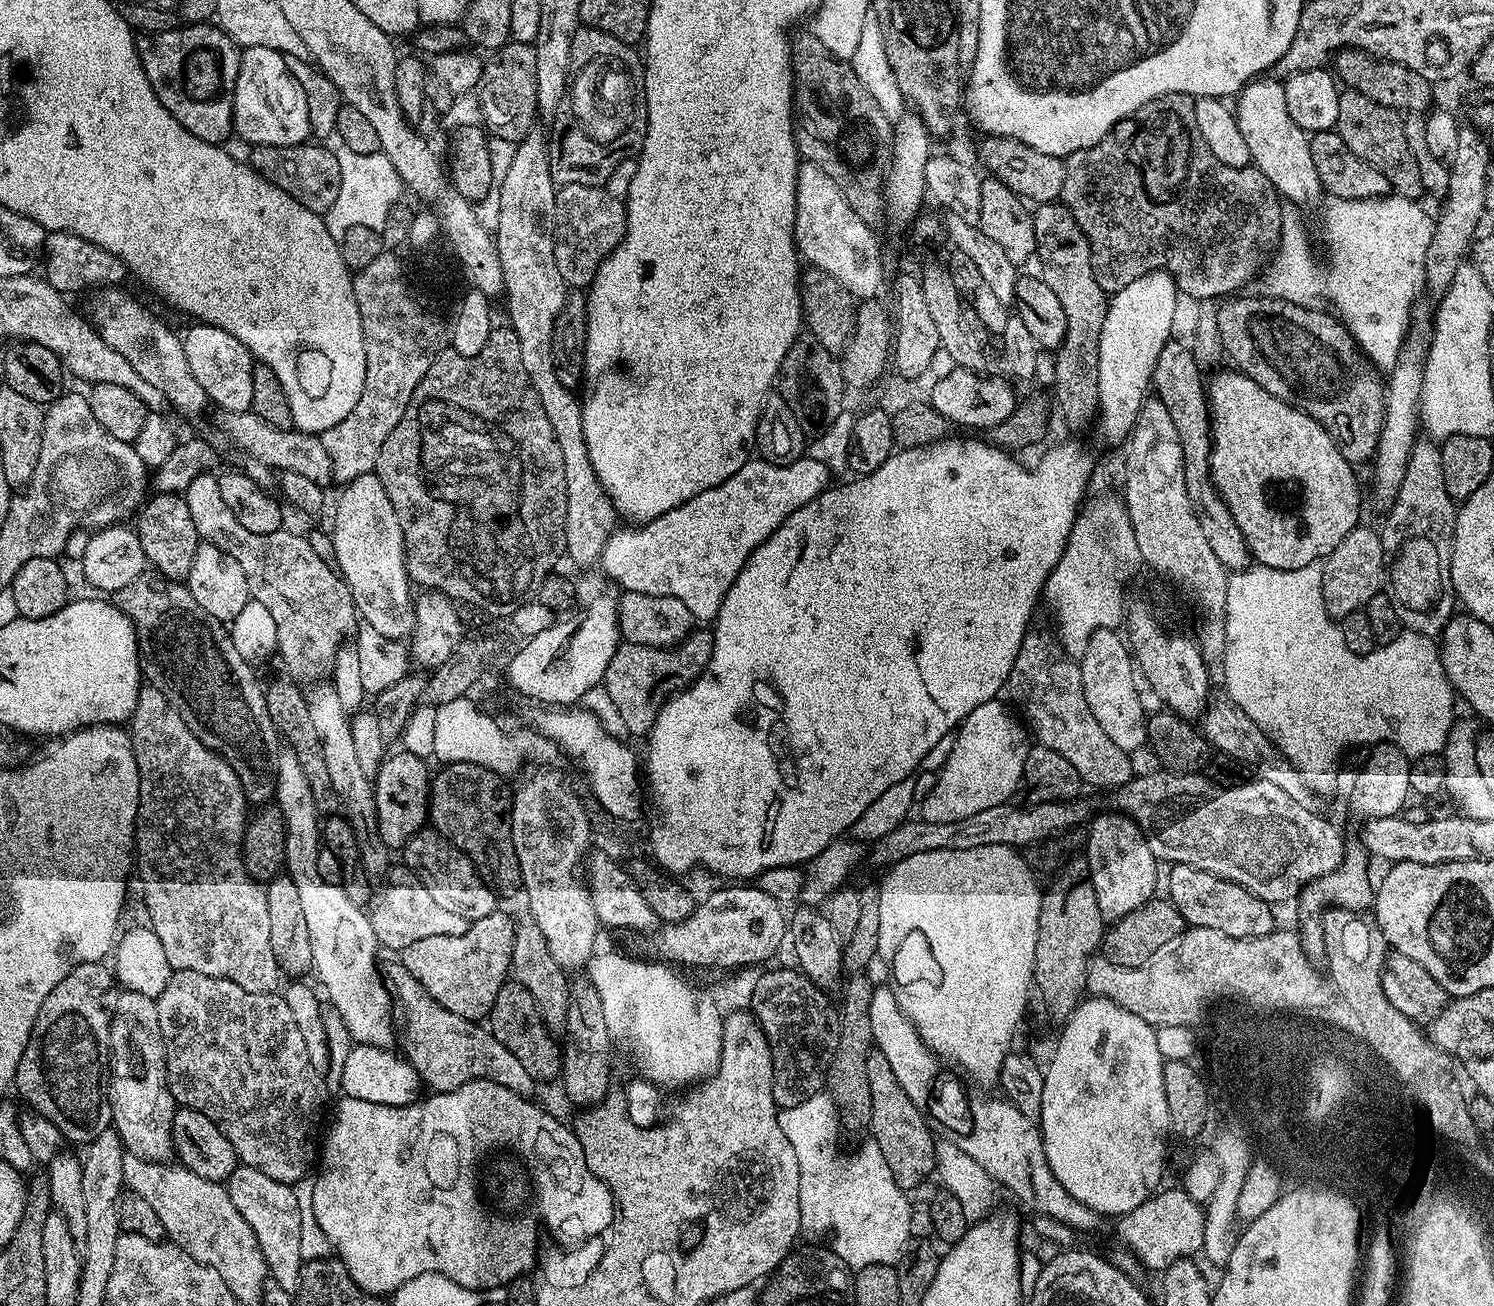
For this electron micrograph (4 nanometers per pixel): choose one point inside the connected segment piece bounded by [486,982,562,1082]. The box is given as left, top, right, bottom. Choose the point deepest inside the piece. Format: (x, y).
(514, 1020)

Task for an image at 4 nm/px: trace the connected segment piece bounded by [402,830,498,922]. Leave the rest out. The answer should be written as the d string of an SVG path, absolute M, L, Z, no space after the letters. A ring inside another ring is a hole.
M435 830L417 832L404 845L402 855L405 862L416 871L415 879L424 884L426 890L430 890L430 898L434 898L438 906L458 914L458 918L466 918L471 922L486 918L491 912L497 911L498 904L495 896L497 893L486 883L485 877L472 863L471 858L448 843L439 832Z

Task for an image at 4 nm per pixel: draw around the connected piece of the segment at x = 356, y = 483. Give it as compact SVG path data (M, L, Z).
M375 474L354 478L343 485L341 492L344 493L336 504L336 521L330 526L334 550L337 552L338 572L344 577L345 584L352 592L352 600L356 604L359 619L387 640L403 641L411 637L416 619L412 613L414 596L413 593L408 593L410 581L408 567L404 564L404 539L402 526L398 526L398 514L394 514L394 506L390 506L386 486L382 486L382 482Z

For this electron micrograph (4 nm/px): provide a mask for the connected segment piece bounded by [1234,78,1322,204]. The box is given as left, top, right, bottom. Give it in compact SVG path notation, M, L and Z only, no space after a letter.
M1257 78L1244 85L1234 104L1238 130L1242 132L1242 138L1252 155L1252 164L1261 168L1270 178L1270 182L1276 187L1277 192L1285 201L1293 200L1296 204L1312 204L1319 196L1322 196L1322 185L1318 178L1318 170L1314 170L1314 158L1310 158L1310 139L1306 133L1296 125L1294 118L1290 118L1290 110L1286 110L1286 94L1283 83L1279 79L1264 80Z

